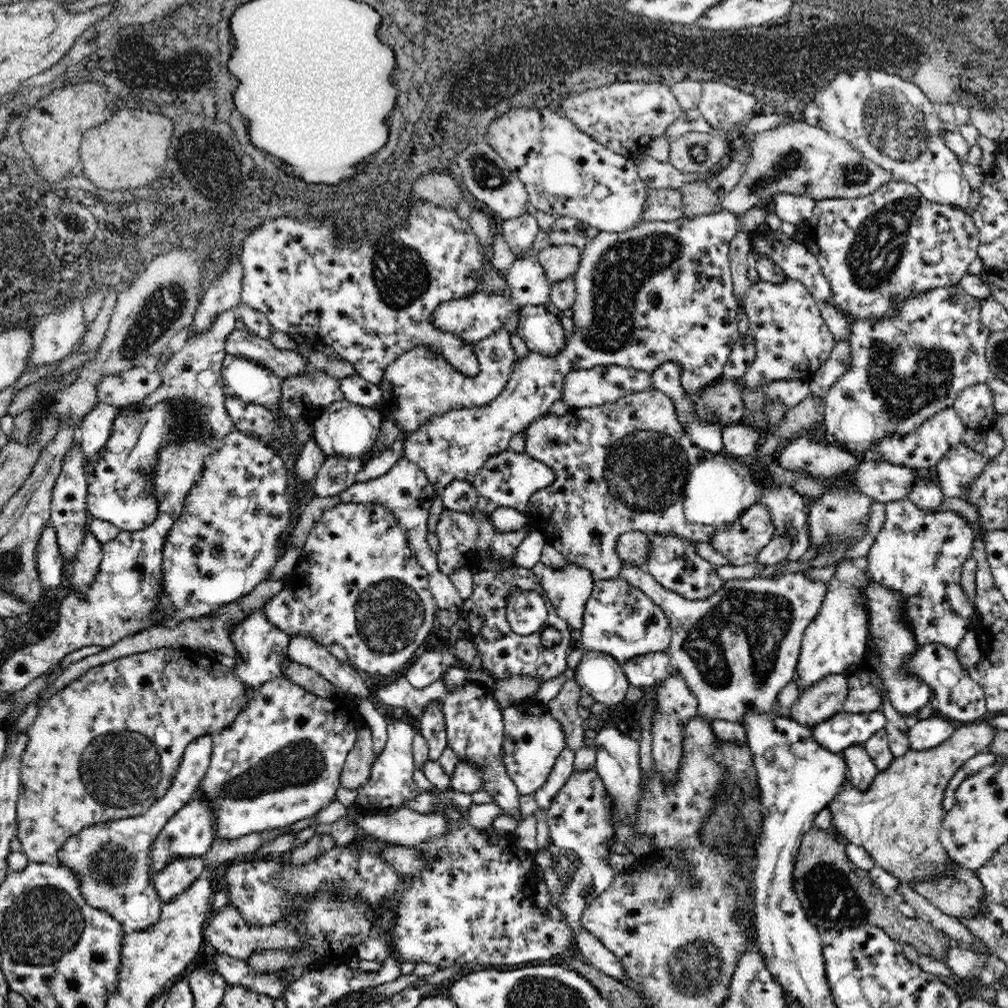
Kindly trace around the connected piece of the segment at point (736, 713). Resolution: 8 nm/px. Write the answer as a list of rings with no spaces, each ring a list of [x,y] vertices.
[[[622,562],[620,578],[646,592],[670,620],[672,642],[668,654],[672,656],[672,664],[678,670],[678,674],[682,674],[682,680],[686,682],[690,694],[698,698],[698,712],[704,720],[730,720],[742,724],[744,716],[750,710],[778,716],[774,710],[774,700],[784,688],[788,688],[796,680],[804,632],[822,608],[822,602],[828,594],[826,584],[812,584],[802,574],[786,572],[780,578],[768,580],[730,580],[706,600],[686,600],[684,596],[666,590],[652,574],[638,566]]]

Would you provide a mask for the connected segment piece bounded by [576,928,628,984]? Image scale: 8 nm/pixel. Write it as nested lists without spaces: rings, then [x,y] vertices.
[[[578,930],[576,932],[576,950],[600,972],[604,972],[606,976],[626,984],[626,968],[622,968],[620,960],[588,930]]]

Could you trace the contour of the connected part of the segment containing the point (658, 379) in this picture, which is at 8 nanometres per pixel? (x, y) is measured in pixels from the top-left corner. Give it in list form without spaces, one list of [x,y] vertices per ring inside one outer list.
[[[664,362],[656,372],[652,372],[652,382],[654,382],[656,390],[660,390],[668,398],[672,398],[674,408],[682,420],[682,428],[692,438],[692,442],[704,450],[722,454],[722,450],[724,450],[722,426],[708,426],[708,424],[698,426],[696,424],[692,402],[688,402],[688,396],[682,386],[680,366],[676,362]]]

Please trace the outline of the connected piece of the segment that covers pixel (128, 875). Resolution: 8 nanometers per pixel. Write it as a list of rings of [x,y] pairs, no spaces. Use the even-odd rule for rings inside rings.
[[[198,736],[184,752],[174,784],[166,790],[166,796],[162,796],[162,800],[152,804],[146,814],[84,828],[82,832],[66,840],[66,844],[62,844],[54,858],[58,866],[72,868],[76,872],[78,882],[82,884],[84,900],[92,908],[108,912],[126,928],[126,932],[146,932],[160,920],[164,904],[160,904],[154,888],[154,874],[150,872],[150,850],[164,824],[194,800],[198,784],[202,784],[210,768],[212,750],[212,736]]]

